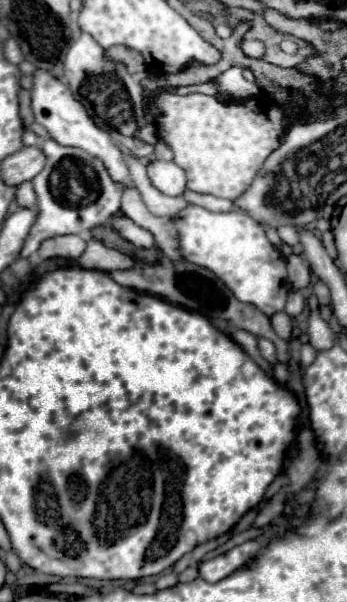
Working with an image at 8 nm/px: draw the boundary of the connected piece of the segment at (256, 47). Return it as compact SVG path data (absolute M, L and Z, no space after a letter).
M242 41L242 51L244 51L244 55L246 57L254 57L254 59L258 59L258 57L262 57L262 53L264 53L264 47L262 47L262 43L260 41Z

